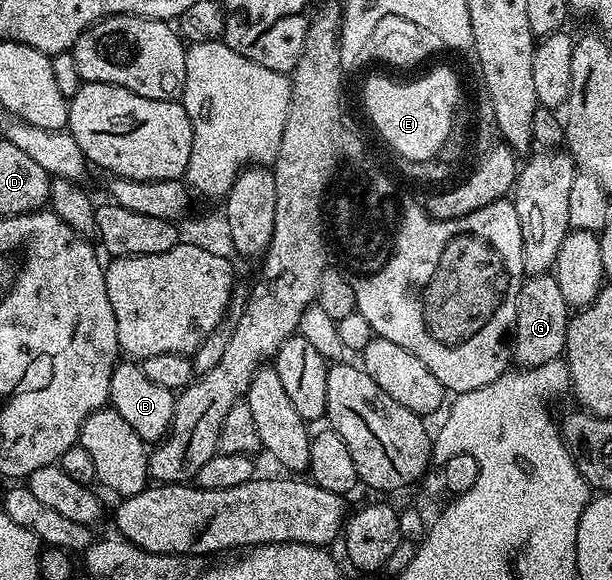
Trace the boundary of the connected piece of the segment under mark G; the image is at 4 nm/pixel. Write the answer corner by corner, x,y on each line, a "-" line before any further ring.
545,272
527,276
518,293
516,323
512,330
513,360
523,369
535,369
540,363
562,357
566,348
567,320
568,306
560,292
560,283
556,283
553,275

